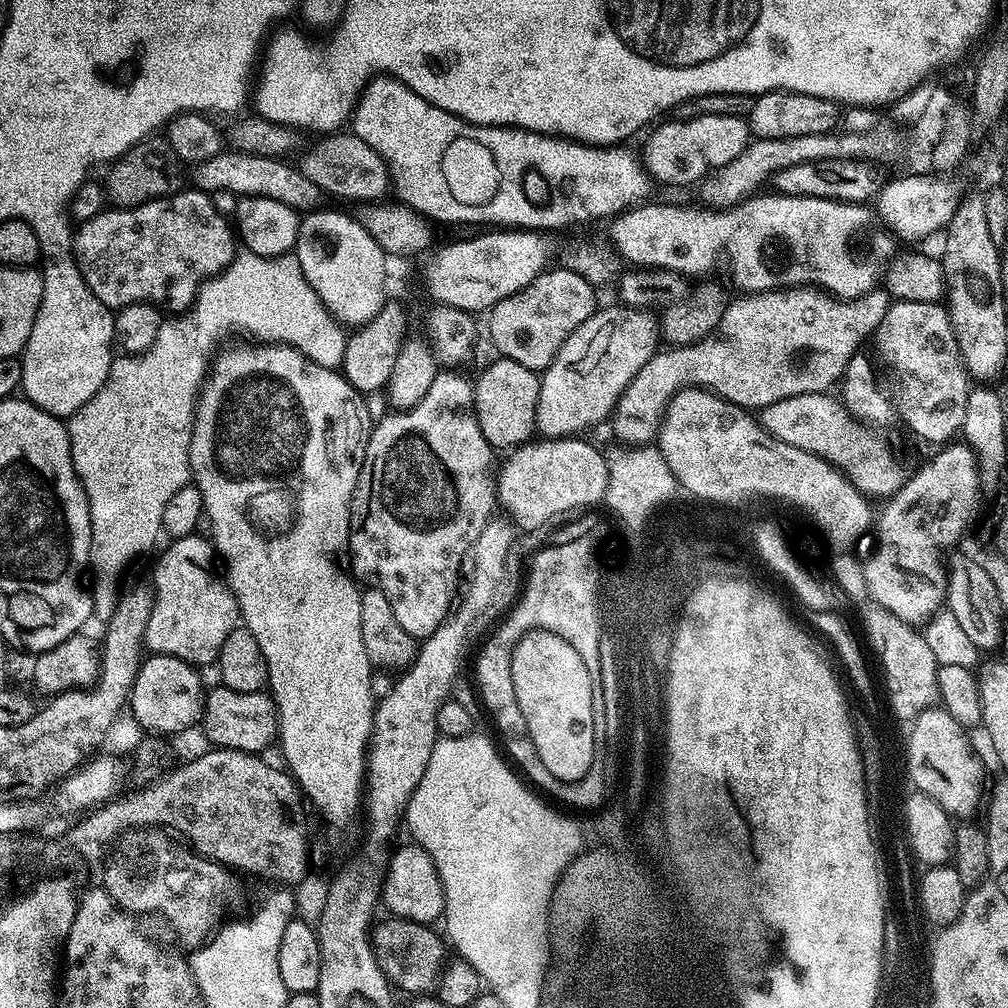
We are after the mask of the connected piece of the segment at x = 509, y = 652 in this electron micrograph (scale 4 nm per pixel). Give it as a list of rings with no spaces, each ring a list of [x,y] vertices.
[[[577,538],[574,542],[561,545],[549,543],[547,547],[533,558],[532,569],[528,572],[528,585],[525,586],[524,593],[521,596],[519,593],[510,611],[495,625],[496,633],[481,646],[480,653],[476,656],[476,688],[480,691],[480,700],[484,703],[489,718],[496,723],[497,730],[505,732],[505,737],[508,738],[519,737],[526,726],[526,718],[522,718],[522,710],[518,707],[518,698],[514,694],[512,659],[515,656],[516,647],[528,633],[537,630],[549,632],[570,642],[570,646],[578,650],[582,662],[586,662],[586,670],[590,670],[590,676],[602,678],[596,620],[596,561],[593,560],[591,541]]]

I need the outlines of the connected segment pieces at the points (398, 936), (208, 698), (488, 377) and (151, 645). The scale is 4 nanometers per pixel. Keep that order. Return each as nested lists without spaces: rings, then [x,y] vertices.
[[[388,918],[378,928],[374,932],[376,961],[386,974],[388,983],[399,991],[401,988],[404,992],[420,992],[416,994],[435,993],[446,969],[445,937],[435,927],[399,918]]]
[[[223,686],[209,687],[204,697],[204,706],[198,721],[204,727],[204,736],[209,745],[243,752],[263,753],[263,748],[273,747],[277,739],[276,708],[267,691],[239,692]]]
[[[496,358],[493,364],[481,370],[480,377],[475,377],[474,387],[478,424],[482,426],[482,434],[493,450],[515,450],[537,435],[536,415],[540,393],[540,376],[537,373],[513,360]]]
[[[197,534],[183,536],[172,540],[169,545],[169,548],[161,554],[160,561],[157,562],[156,569],[150,577],[154,585],[156,601],[144,635],[147,651],[162,656],[173,656],[193,666],[215,665],[220,659],[222,642],[226,642],[226,638],[230,638],[232,631],[241,623],[236,595],[228,587],[225,577],[215,572],[218,553],[208,536]]]

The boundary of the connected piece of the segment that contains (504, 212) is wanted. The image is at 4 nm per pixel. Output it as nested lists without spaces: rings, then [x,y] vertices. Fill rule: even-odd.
[[[387,74],[377,75],[368,80],[360,99],[356,101],[350,117],[351,131],[366,146],[370,146],[378,155],[388,163],[388,173],[394,192],[397,192],[399,203],[407,205],[429,221],[440,224],[484,224],[480,226],[504,226],[500,224],[513,224],[516,230],[552,230],[548,228],[572,228],[574,220],[582,220],[592,216],[597,222],[615,218],[621,212],[641,203],[648,192],[650,175],[642,163],[641,157],[636,156],[628,146],[597,146],[594,144],[579,144],[577,140],[565,140],[558,136],[544,136],[541,132],[527,132],[525,128],[506,128],[503,126],[489,126],[487,124],[470,124],[461,116],[450,114],[414,94],[405,84],[394,76]],[[476,148],[480,148],[480,160],[494,164],[496,172],[502,172],[500,182],[518,184],[521,170],[533,168],[539,170],[548,168],[548,158],[552,156],[552,178],[558,174],[562,182],[556,190],[556,210],[550,214],[538,214],[538,210],[524,202],[520,190],[506,198],[506,206],[490,200],[494,192],[478,192],[476,178],[472,178],[472,164]]]

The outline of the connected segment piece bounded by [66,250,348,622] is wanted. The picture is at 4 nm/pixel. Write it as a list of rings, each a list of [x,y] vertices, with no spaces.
[[[247,250],[237,251],[232,264],[226,266],[226,270],[222,270],[217,276],[207,280],[200,288],[200,293],[196,295],[196,301],[185,314],[179,315],[177,318],[168,318],[163,321],[158,330],[158,338],[154,338],[154,342],[147,351],[136,354],[120,354],[113,359],[106,382],[98,390],[98,394],[94,394],[94,398],[90,398],[90,402],[86,402],[75,412],[74,415],[67,417],[68,437],[70,438],[70,454],[74,462],[74,470],[78,474],[78,478],[84,484],[86,496],[90,502],[90,516],[92,518],[92,555],[90,557],[90,595],[92,597],[92,614],[93,617],[100,622],[106,622],[114,614],[116,609],[116,601],[122,591],[122,583],[120,584],[120,575],[128,568],[128,563],[135,556],[140,556],[156,539],[161,539],[162,514],[166,510],[166,502],[170,502],[174,498],[174,494],[178,494],[180,490],[192,480],[192,466],[190,460],[190,444],[192,438],[192,424],[196,421],[196,403],[200,399],[201,389],[204,387],[205,381],[210,373],[210,365],[213,363],[214,357],[217,355],[220,343],[227,338],[231,332],[237,332],[240,336],[253,336],[253,341],[259,342],[261,345],[287,345],[289,348],[296,348],[306,359],[313,360],[318,366],[323,368],[339,369],[344,362],[344,351],[346,350],[345,325],[335,320],[330,314],[330,310],[326,310],[326,306],[322,302],[322,298],[318,298],[318,294],[314,294],[314,286],[310,286],[310,282],[306,282],[306,274],[302,274],[302,266],[298,262],[298,258],[294,254],[286,256],[259,256]]]

